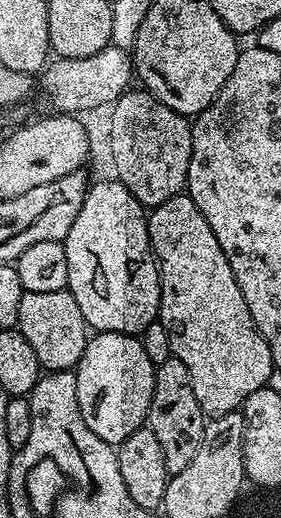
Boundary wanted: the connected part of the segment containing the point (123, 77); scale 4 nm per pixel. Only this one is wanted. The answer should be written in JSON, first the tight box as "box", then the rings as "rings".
{"box":[37,46,131,114],"rings":[[[116,46],[102,48],[89,58],[55,58],[44,67],[37,80],[37,88],[43,91],[47,104],[55,114],[83,114],[90,108],[114,105],[128,91],[131,80],[131,64],[127,56]]]}

